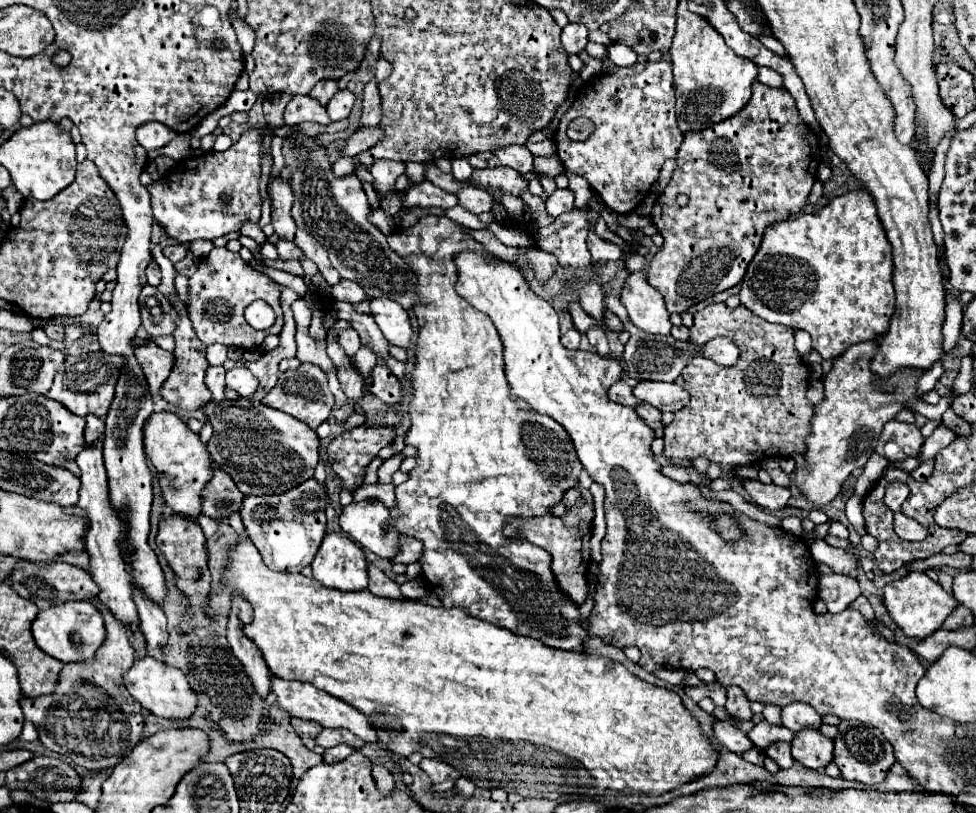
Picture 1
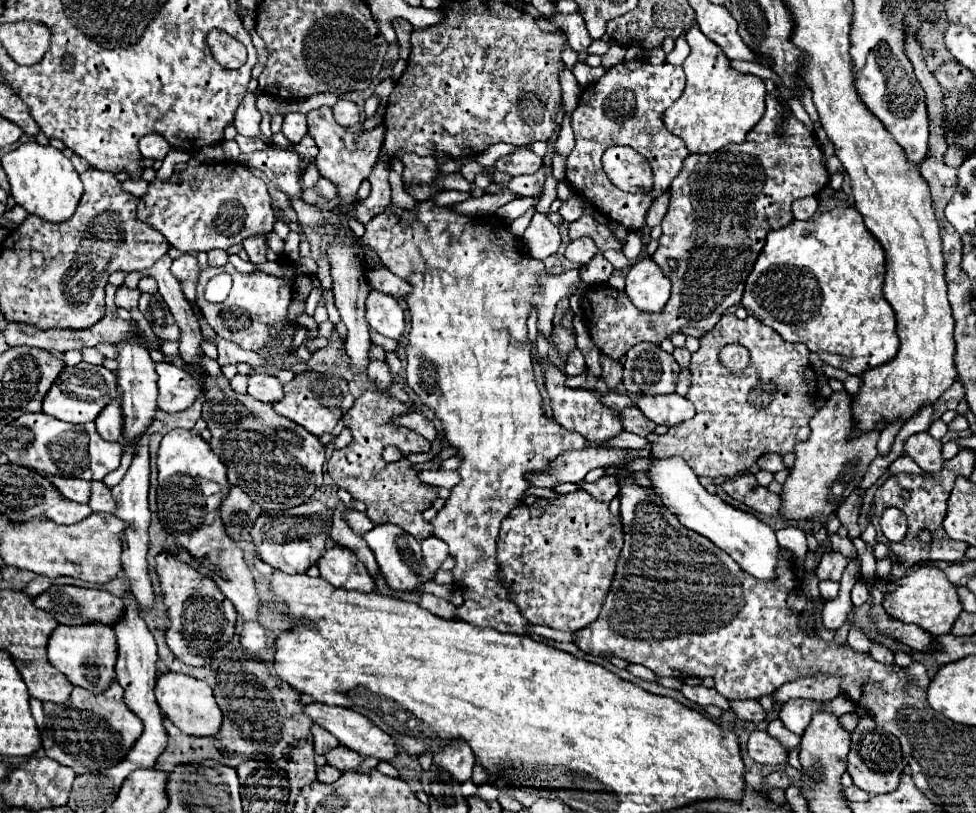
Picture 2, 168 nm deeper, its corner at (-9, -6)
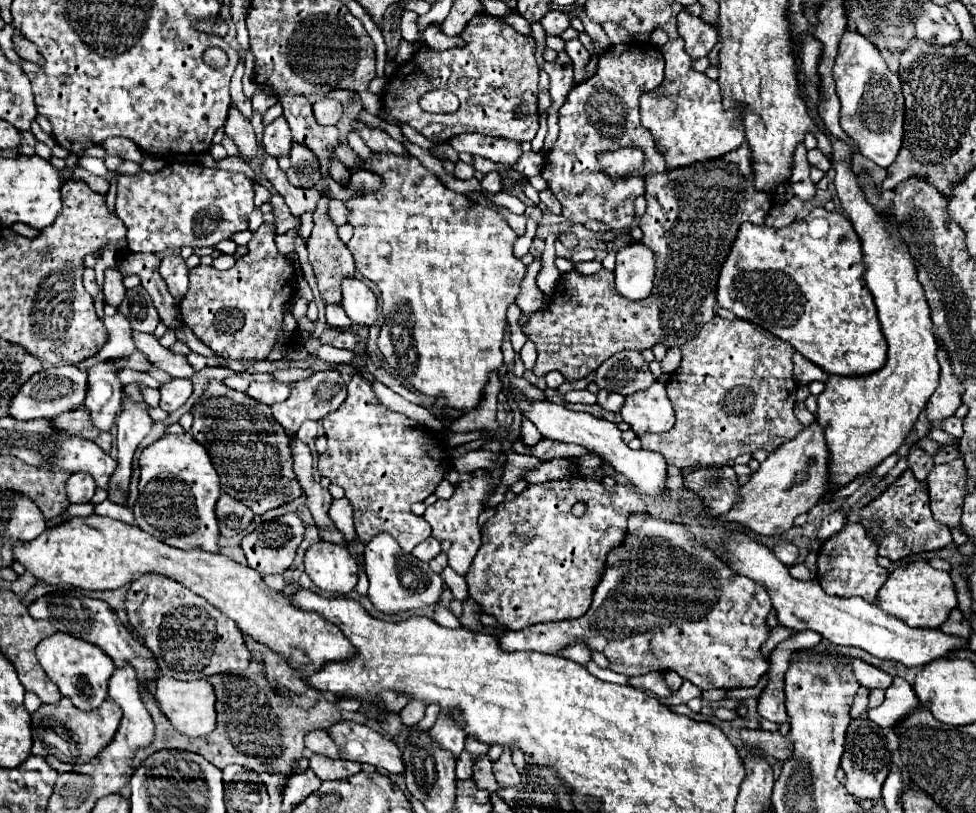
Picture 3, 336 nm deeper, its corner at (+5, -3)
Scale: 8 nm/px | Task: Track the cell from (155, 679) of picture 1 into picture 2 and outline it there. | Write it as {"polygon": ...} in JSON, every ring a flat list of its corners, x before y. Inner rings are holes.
{"polygon":[[164,673,158,675,156,679,156,703,162,709,162,713,186,735,196,735,196,737,208,737,218,733,220,723,222,723,222,711,214,701,212,689,208,683,198,681,190,675,182,673]]}

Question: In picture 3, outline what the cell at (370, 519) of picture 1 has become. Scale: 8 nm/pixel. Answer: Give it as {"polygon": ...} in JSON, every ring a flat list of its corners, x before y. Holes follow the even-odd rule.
{"polygon":[[378,534,372,538,372,542,366,544,364,548,364,558,366,558,366,576,370,580,368,588,368,598,374,604,376,610,382,614,400,614,406,610,416,610,416,608,426,608,434,606,440,602,444,582,440,574,432,572,432,568,412,556,406,556,398,542,390,534]]}

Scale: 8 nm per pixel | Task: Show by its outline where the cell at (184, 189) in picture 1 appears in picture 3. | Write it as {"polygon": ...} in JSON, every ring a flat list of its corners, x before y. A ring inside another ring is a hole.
{"polygon":[[172,162,154,174,140,170,132,176,118,176,116,216,126,226,130,252,214,246,236,232,248,230,248,216,252,210,252,180,240,172,206,168,196,162]]}

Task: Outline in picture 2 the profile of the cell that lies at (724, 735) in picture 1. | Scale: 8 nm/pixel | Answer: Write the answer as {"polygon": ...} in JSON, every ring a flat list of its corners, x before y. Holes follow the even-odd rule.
{"polygon":[[754,731,748,739,748,755,762,765,786,765,788,763,788,753,786,749,772,739,766,731]]}

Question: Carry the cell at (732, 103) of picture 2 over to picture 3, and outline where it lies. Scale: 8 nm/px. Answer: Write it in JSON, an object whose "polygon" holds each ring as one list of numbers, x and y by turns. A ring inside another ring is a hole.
{"polygon":[[682,38,666,42,660,50,666,60,666,76,658,90,642,94,640,116,642,126,652,132,658,150,666,158,666,170,714,160,740,148,744,142,740,114,738,110,722,108,718,82,710,80,706,74,694,74]]}

